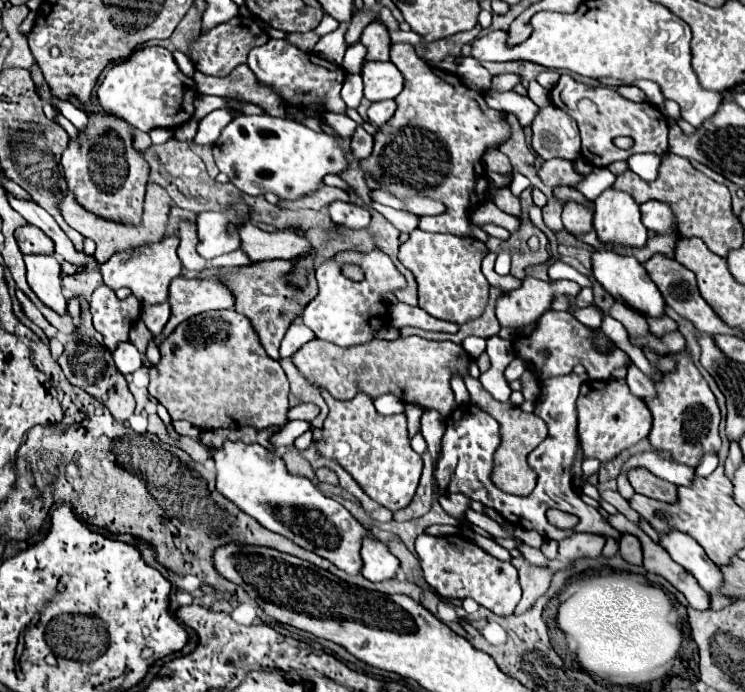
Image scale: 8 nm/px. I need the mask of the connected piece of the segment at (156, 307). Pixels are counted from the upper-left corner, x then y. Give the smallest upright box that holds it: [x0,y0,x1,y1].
[142,302,170,336]

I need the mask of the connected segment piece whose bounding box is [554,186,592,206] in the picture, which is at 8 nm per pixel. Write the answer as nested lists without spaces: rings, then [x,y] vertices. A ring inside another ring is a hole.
[[[558,186],[558,188],[554,188],[554,194],[558,196],[558,200],[560,202],[568,202],[568,200],[576,200],[576,202],[580,202],[580,204],[586,204],[586,206],[592,206],[578,190],[574,190],[574,188],[566,188],[566,186]]]

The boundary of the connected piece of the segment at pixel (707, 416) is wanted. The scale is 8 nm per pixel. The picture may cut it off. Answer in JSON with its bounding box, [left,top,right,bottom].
[648,352,720,466]

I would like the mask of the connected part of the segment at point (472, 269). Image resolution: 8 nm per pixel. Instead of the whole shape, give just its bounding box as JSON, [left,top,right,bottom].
[398,228,488,324]

